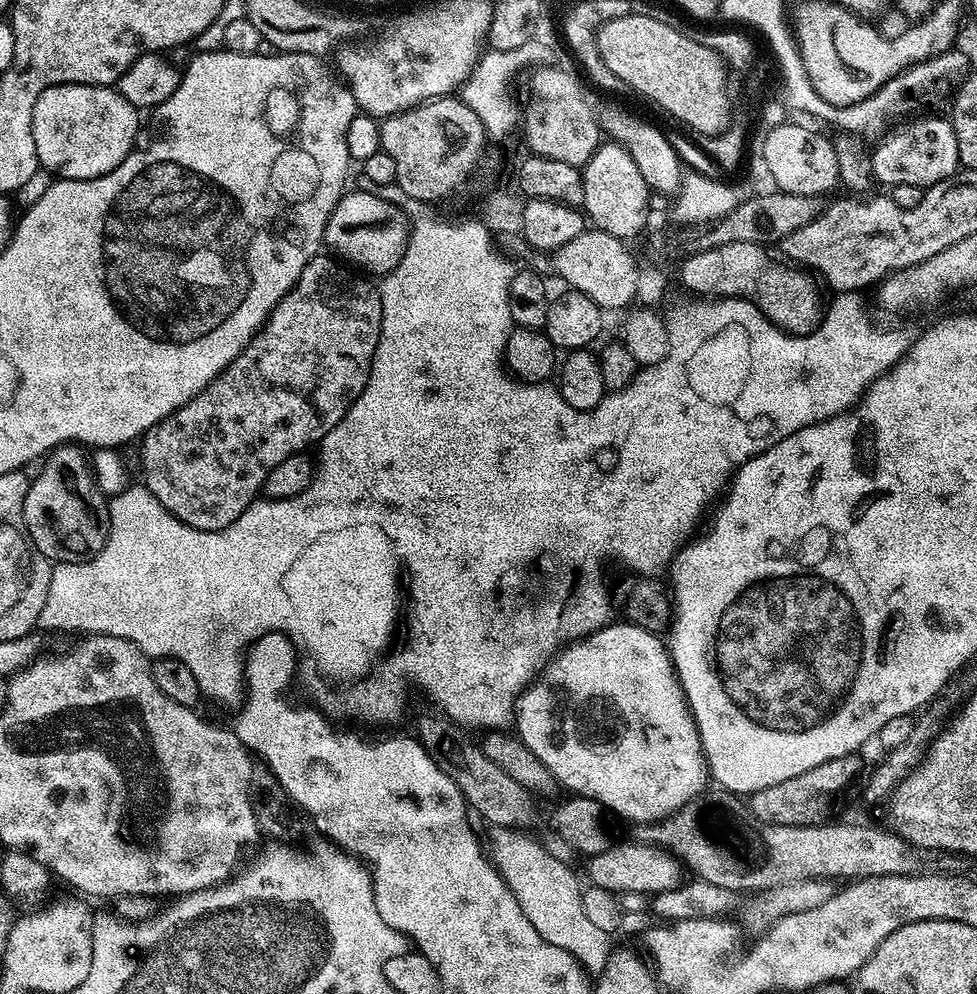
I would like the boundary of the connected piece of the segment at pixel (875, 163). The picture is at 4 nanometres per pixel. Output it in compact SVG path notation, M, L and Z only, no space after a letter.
M928 116L925 120L912 120L909 124L900 122L887 131L882 139L872 148L872 175L885 186L918 186L929 188L931 184L942 182L956 175L961 167L958 158L958 138L954 138L951 119L939 120L936 116Z

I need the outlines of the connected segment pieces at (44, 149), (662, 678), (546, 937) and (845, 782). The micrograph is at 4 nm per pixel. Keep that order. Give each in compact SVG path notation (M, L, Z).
M56 84L39 95L34 106L32 133L40 165L51 175L65 180L89 180L102 177L114 170L135 148L136 136L140 129L139 109L122 98L115 87L95 84Z
M613 622L602 630L593 632L591 636L582 636L565 643L559 653L551 657L540 669L536 679L520 693L514 713L514 732L518 739L539 758L542 766L546 766L546 770L557 785L560 783L562 787L569 788L567 790L569 793L597 800L609 813L617 812L628 820L637 820L637 825L643 826L671 816L679 808L691 802L695 796L700 795L705 791L707 784L704 783L709 783L710 773L708 763L704 761L702 742L692 711L688 708L688 699L684 697L680 679L676 677L676 668L672 664L665 641L657 633L647 632L642 626L631 622L623 623Z
M493 825L490 829L490 856L493 864L500 872L512 893L518 898L518 904L522 907L522 912L529 919L534 930L538 931L543 940L552 946L570 953L575 960L579 961L585 971L591 977L599 977L604 972L605 966L611 955L610 934L599 929L595 923L589 921L584 913L583 896L584 886L571 866L556 856L550 849L546 848L536 837L528 832L522 831L511 825Z
M859 755L843 756L831 760L806 774L798 774L786 782L778 782L778 786L770 786L766 790L758 790L747 797L746 807L753 821L774 826L818 826L827 824L833 819L836 808L840 808L848 800L848 788L856 780L860 772Z

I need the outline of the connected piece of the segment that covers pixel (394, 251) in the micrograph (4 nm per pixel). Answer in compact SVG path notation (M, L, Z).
M345 191L338 206L334 206L334 214L330 216L330 222L324 231L324 244L332 247L331 251L341 261L373 277L383 278L390 270L394 270L394 266L398 266L398 262L402 262L402 254L406 254L410 220L407 215L404 217L402 209L384 197L387 195L367 191Z

